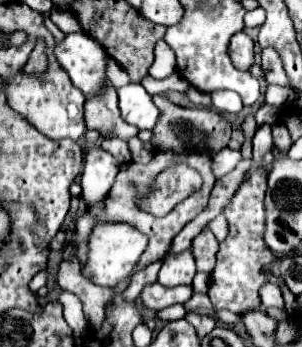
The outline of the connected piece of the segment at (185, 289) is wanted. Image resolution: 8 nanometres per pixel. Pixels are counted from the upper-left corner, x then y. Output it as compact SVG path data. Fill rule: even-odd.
M155 281L151 285L145 285L145 289L141 291L139 299L143 301L143 305L147 309L159 311L159 309L165 309L165 307L175 305L175 303L185 303L185 301L191 299L191 295L193 295L191 285L177 285L175 289L165 289L163 285L159 285Z

